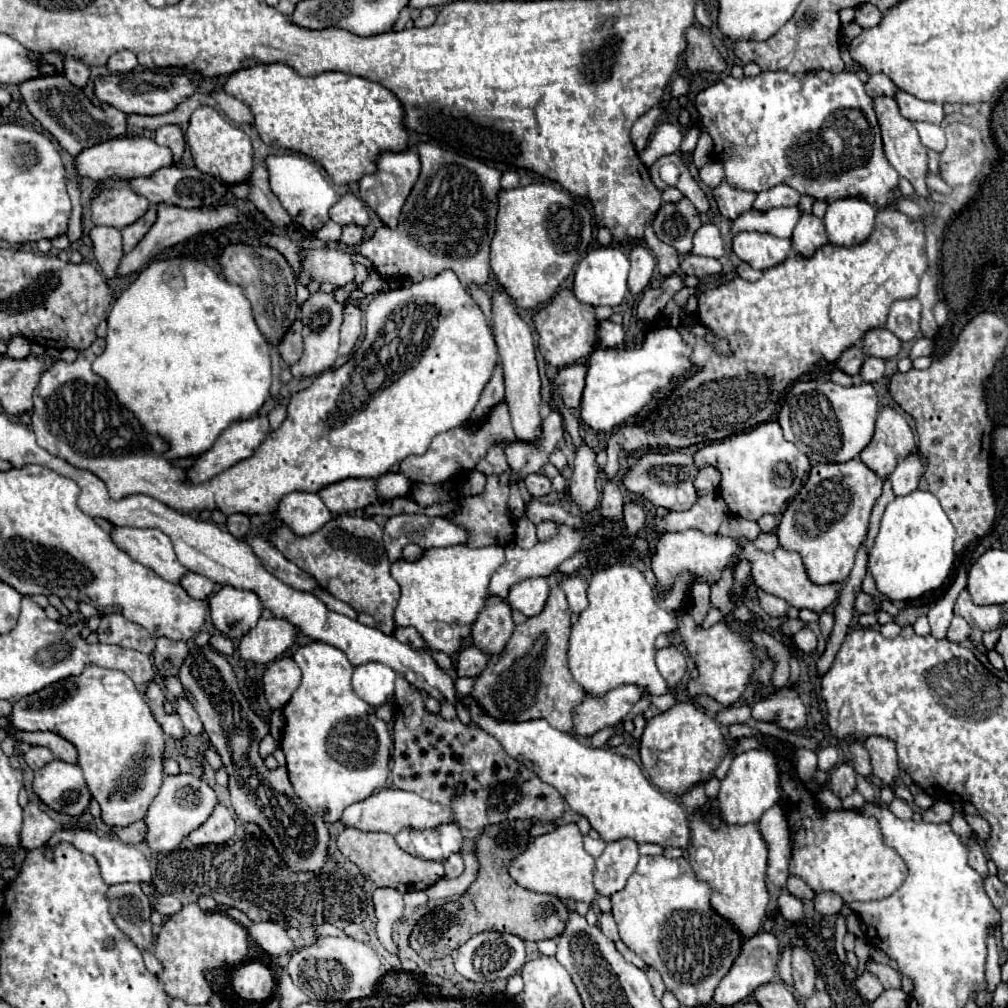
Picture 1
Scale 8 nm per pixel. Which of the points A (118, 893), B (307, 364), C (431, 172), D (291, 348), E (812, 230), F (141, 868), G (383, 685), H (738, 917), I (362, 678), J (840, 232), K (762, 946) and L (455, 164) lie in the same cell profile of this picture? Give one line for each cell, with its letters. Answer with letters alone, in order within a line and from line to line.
A
B
C L
D
E
F
G I
H
J
K

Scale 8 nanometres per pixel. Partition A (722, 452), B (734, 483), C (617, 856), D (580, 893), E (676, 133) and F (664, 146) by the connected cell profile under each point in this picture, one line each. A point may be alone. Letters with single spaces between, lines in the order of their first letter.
A B
C
D
E F

